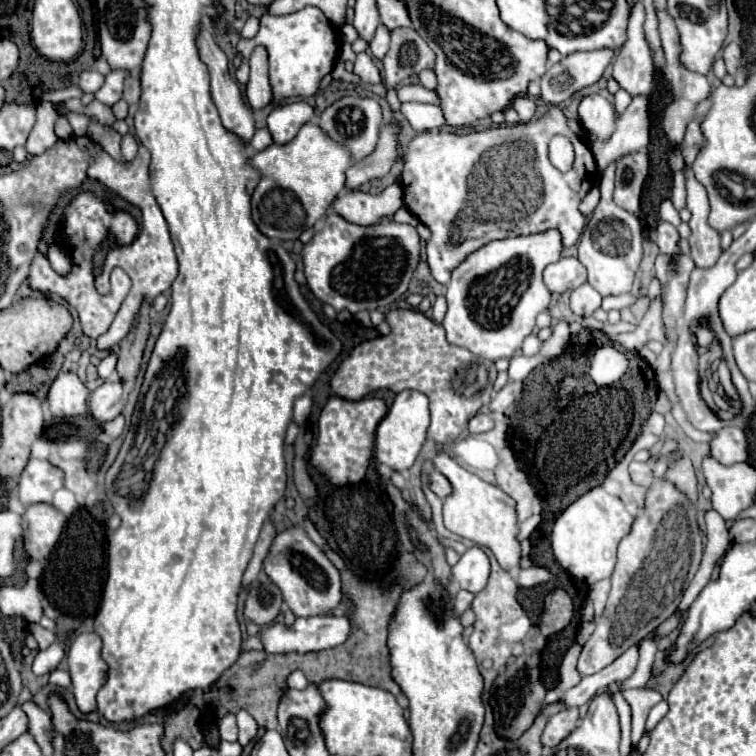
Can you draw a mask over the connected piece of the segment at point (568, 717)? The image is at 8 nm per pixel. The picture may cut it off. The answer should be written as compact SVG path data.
M575 707L571 709L563 709L557 715L553 715L547 721L547 727L543 731L543 745L545 747L557 747L557 743L561 743L561 739L565 739L579 723L579 711Z

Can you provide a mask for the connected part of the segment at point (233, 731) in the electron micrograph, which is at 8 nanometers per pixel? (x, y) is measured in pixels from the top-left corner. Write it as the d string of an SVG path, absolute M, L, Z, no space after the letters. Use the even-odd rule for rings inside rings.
M225 715L219 721L219 735L223 741L237 741L237 725L235 725L235 715Z

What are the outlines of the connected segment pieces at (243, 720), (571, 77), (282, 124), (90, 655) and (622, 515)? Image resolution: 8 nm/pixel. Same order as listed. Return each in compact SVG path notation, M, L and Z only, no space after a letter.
M247 711L237 713L237 725L239 725L239 743L245 747L251 739L255 739L259 725Z
M611 49L575 51L567 55L541 77L541 99L551 105L569 99L575 91L597 83L611 59Z
M293 101L287 105L275 107L267 119L267 125L269 125L269 131L271 131L275 143L287 143L313 117L315 117L315 111L309 103Z
M81 633L69 647L69 673L75 701L83 713L97 709L97 691L107 679L107 663L101 657L101 637L97 633Z
M595 487L593 491L587 491L577 501L573 501L557 517L551 533L553 555L565 571L587 583L611 577L617 563L617 547L629 533L631 525L633 517L627 513L621 499L609 495L607 491L603 491L603 487Z

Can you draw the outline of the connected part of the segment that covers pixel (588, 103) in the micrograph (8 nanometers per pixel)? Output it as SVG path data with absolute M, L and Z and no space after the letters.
M587 95L583 97L581 105L579 105L579 121L583 125L583 129L593 135L595 139L609 139L609 135L613 133L615 127L615 109L613 105L601 97L601 95Z

